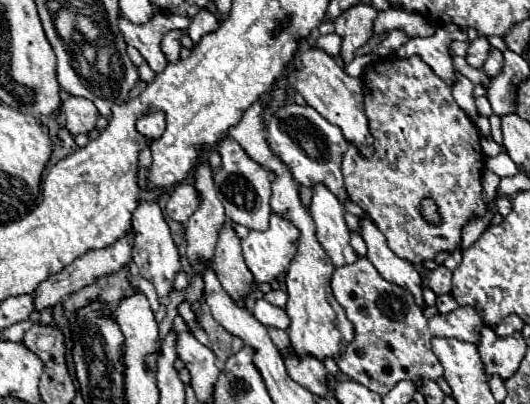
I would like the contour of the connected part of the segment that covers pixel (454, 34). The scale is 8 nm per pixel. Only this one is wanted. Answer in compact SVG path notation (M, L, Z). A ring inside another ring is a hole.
M438 26L436 32L430 38L410 38L404 46L396 50L400 58L408 58L414 54L420 54L422 60L448 84L454 86L454 62L450 56L450 44L452 41L468 41L467 32L458 27Z

